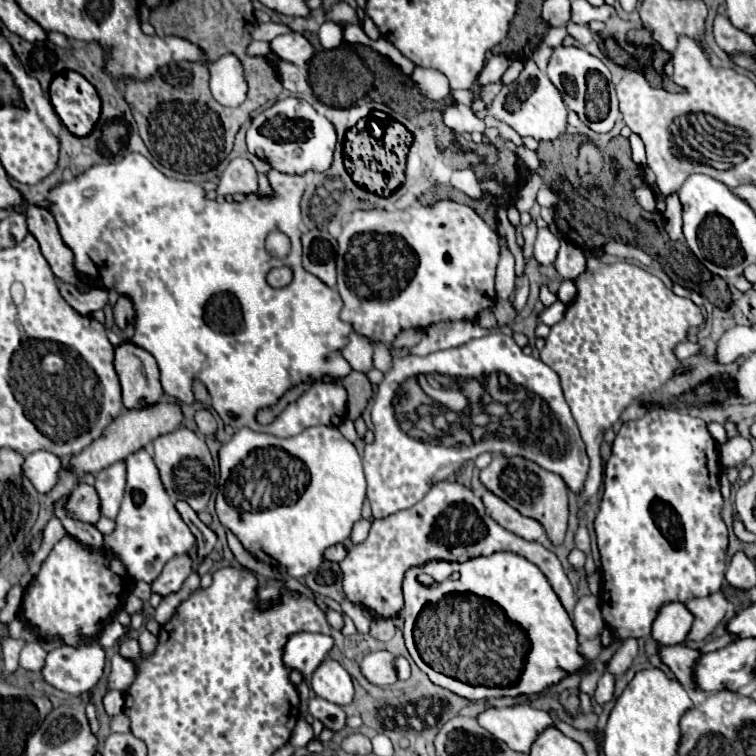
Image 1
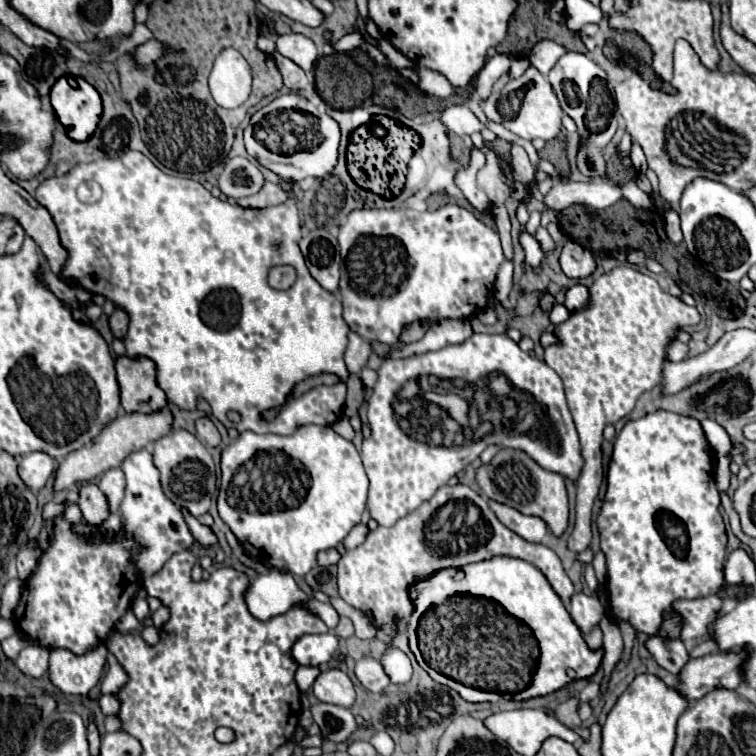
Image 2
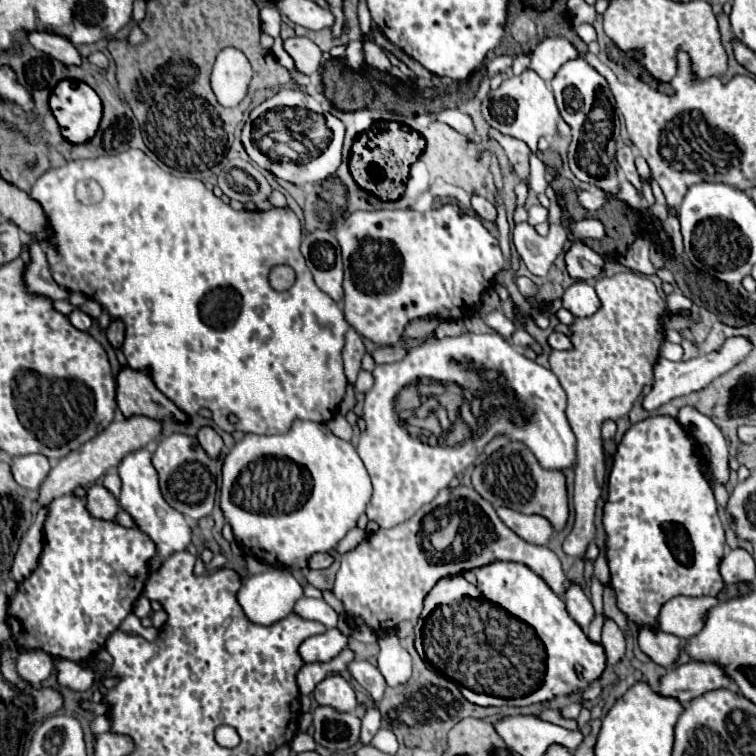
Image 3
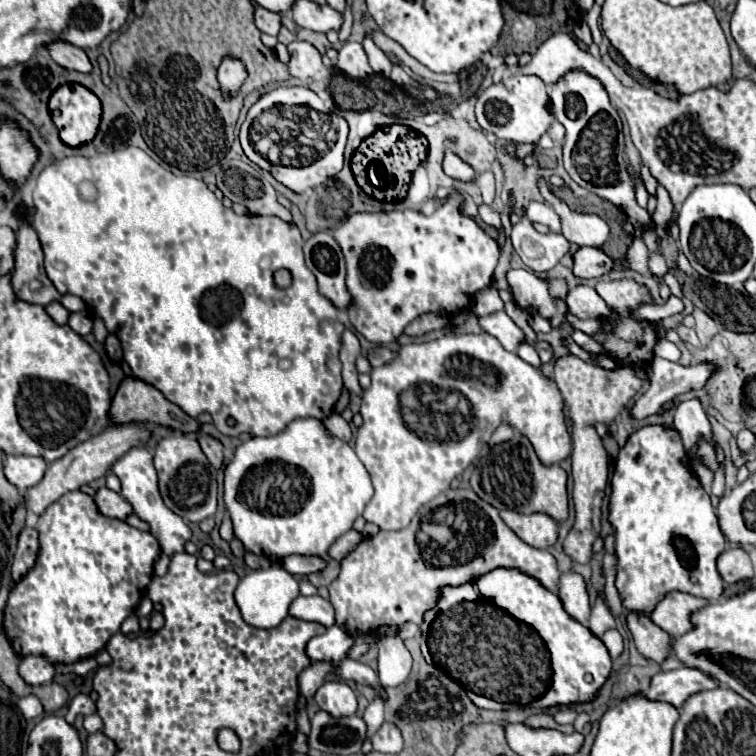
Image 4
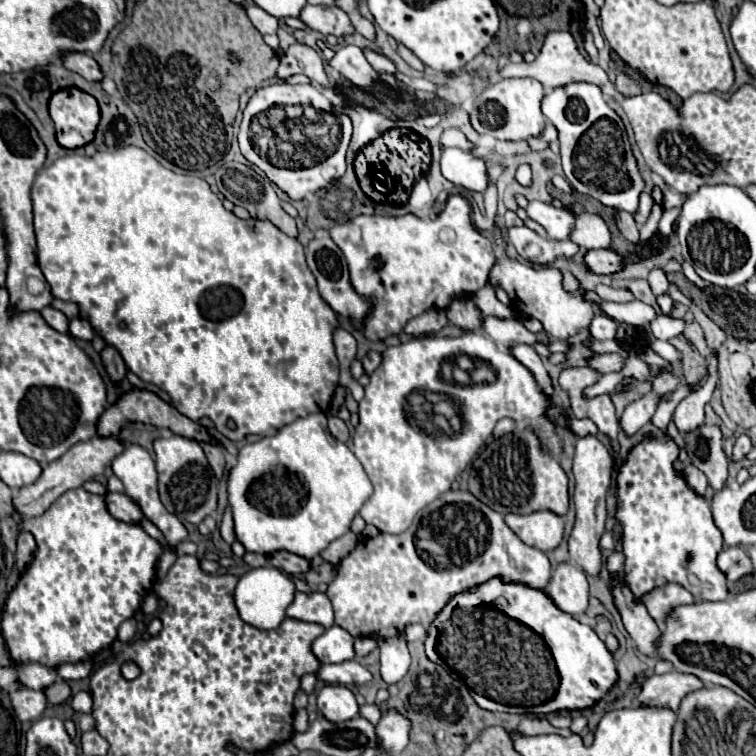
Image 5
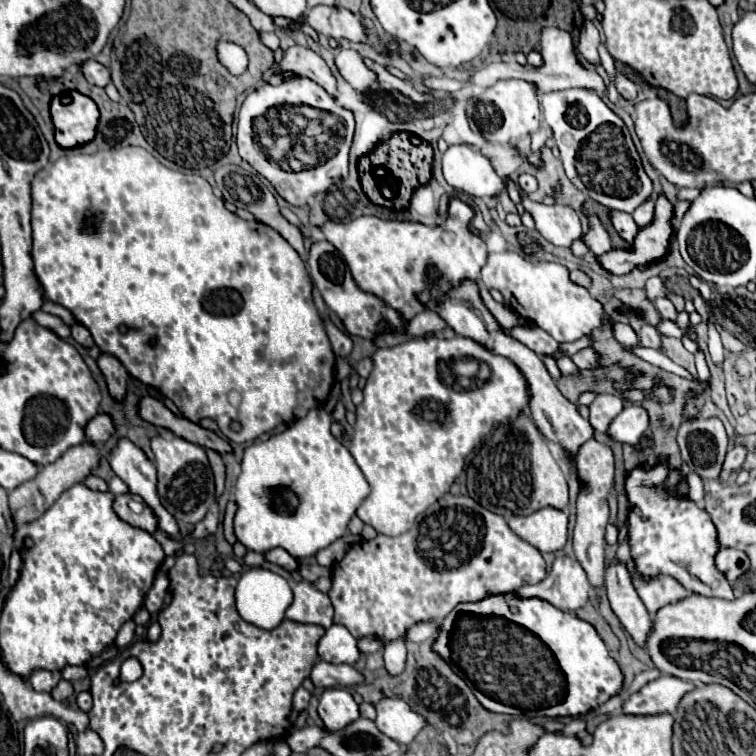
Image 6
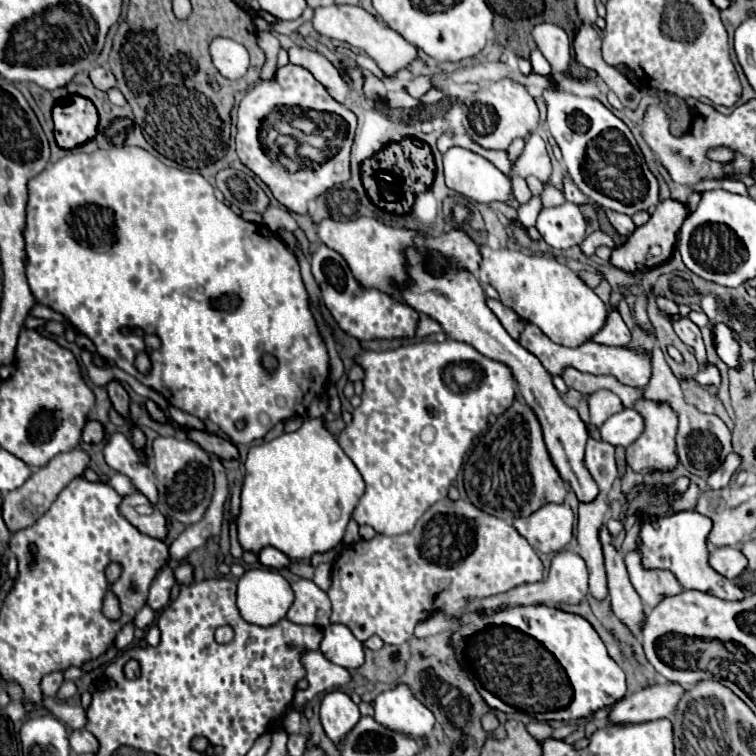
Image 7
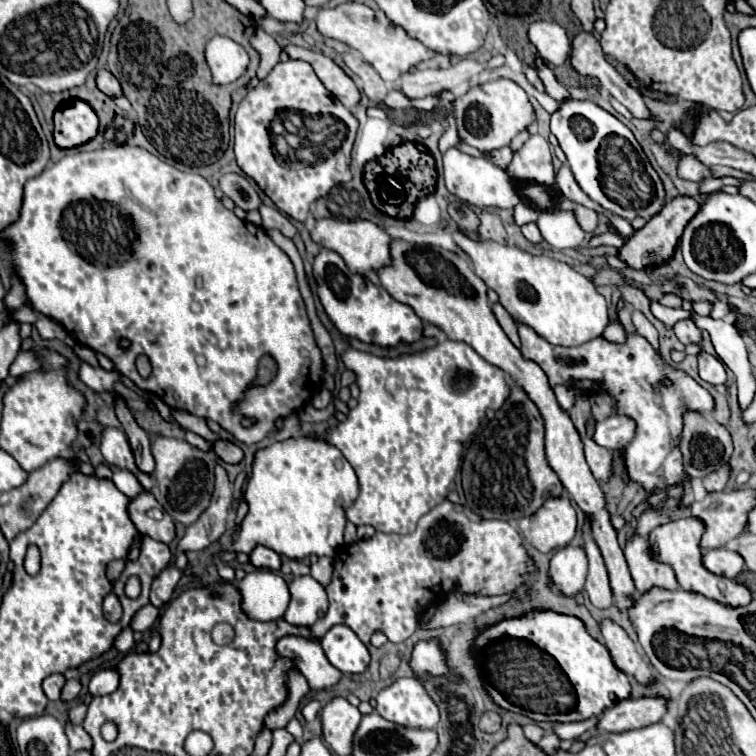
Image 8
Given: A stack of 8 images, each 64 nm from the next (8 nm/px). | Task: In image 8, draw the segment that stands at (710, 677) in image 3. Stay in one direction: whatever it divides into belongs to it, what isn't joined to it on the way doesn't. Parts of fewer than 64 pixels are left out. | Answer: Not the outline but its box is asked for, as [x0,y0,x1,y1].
[598,698,666,732]

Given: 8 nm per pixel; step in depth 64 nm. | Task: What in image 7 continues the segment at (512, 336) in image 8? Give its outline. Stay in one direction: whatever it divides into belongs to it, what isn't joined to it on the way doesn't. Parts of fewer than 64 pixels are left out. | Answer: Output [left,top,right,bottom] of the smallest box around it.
[488,298,524,341]

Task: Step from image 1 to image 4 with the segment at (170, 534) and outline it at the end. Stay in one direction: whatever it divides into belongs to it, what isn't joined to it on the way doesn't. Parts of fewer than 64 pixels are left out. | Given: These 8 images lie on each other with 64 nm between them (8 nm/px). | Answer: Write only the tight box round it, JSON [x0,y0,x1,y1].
[112,446,192,556]

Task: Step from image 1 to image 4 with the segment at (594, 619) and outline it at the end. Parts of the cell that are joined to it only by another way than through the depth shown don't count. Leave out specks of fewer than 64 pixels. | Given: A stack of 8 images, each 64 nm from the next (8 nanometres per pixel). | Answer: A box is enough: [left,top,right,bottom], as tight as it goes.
[556,572,590,624]

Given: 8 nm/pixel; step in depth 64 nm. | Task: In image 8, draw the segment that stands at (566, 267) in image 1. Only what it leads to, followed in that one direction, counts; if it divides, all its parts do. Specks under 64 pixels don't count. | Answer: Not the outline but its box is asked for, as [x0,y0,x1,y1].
[620,196,700,270]

